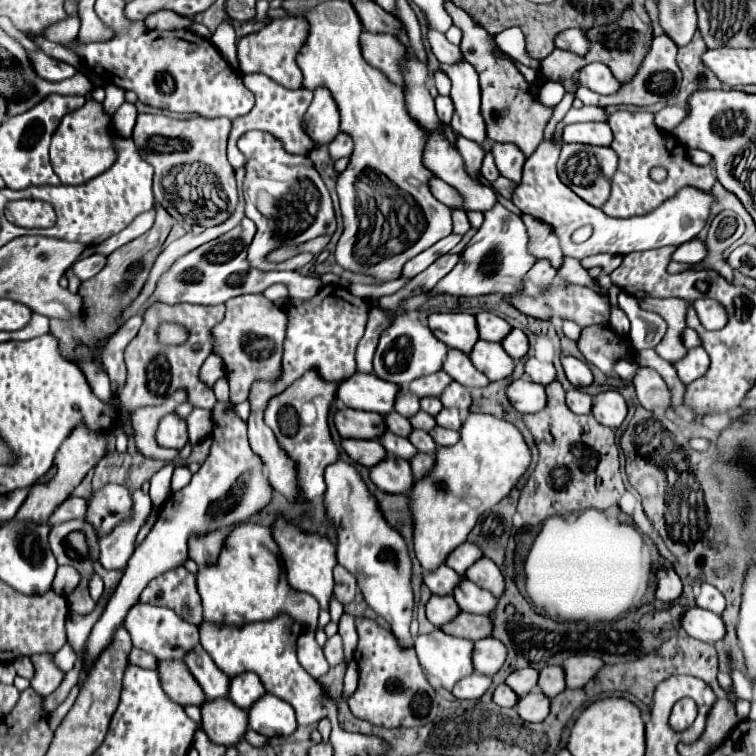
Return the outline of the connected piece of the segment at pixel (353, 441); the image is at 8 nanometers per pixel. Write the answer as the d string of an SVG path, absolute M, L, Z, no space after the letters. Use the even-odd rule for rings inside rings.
M344 438L342 450L356 462L366 468L374 466L386 456L386 450L378 440L358 440L358 438Z

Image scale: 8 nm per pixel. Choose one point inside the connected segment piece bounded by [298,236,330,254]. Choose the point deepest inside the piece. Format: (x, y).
(317, 245)

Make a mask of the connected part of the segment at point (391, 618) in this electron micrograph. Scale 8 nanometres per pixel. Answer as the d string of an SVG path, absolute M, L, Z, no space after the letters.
M338 460L326 466L324 482L328 518L338 528L338 564L348 568L356 578L364 578L358 586L366 602L390 624L398 646L402 650L412 648L414 636L408 630L414 610L414 596L410 588L412 566L404 538L384 520L374 496L368 492L364 480L352 464Z

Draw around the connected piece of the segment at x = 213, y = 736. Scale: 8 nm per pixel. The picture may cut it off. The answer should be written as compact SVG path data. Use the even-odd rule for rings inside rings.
M228 698L206 700L200 706L200 714L202 714L202 730L216 744L232 746L248 730L248 722L246 722L248 714L246 714L246 710L238 708Z

